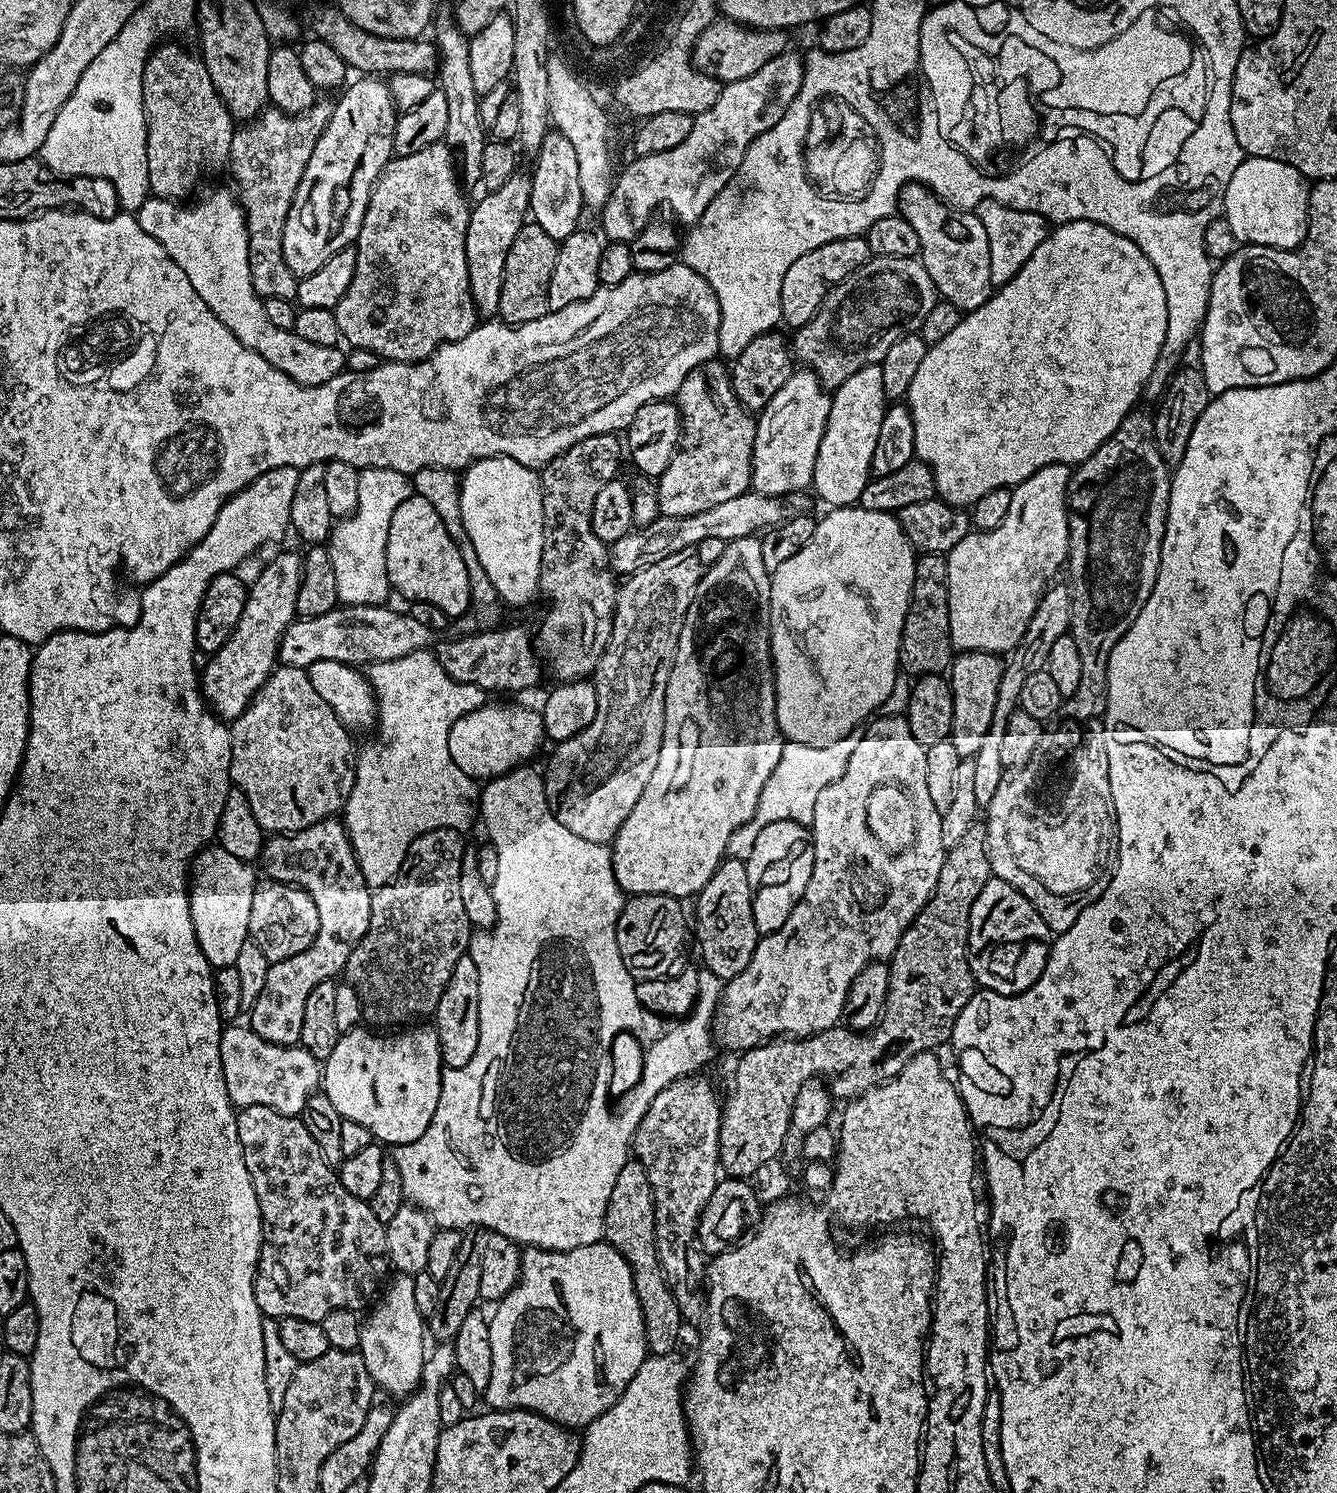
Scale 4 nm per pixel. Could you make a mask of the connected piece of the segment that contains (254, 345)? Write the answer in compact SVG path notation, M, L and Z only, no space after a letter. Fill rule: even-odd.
M216 188L197 204L188 203L192 202L149 198L135 213L135 218L142 230L146 230L154 242L167 248L176 264L182 266L186 278L190 278L190 286L198 290L198 298L214 310L226 330L230 330L242 346L254 350L254 354L262 354L270 366L282 370L282 374L294 378L299 384L318 386L345 371L346 364L339 347L314 346L314 342L305 342L292 330L278 330L278 326L266 318L264 301L254 290L250 278L244 210L233 189Z

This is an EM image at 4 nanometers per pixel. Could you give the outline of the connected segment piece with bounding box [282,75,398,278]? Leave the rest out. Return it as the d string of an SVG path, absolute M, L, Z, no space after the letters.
M365 75L356 79L360 80L353 79L339 93L340 101L337 99L333 103L330 122L326 122L326 130L322 130L322 138L318 138L314 154L310 154L310 166L306 166L302 182L298 182L294 202L290 202L290 214L286 214L286 226L282 230L282 258L286 258L286 266L290 266L298 278L314 274L314 270L318 270L326 258L338 254L338 250L355 245L358 230L362 230L362 218L366 218L372 187L376 184L378 174L394 155L392 143L398 109L392 102L392 92L383 79L375 76Z

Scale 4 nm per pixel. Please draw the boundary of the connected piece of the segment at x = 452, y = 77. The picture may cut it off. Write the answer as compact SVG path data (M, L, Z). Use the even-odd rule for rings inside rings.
M437 15L434 20L434 32L435 28L434 43L436 52L440 55L438 90L446 94L447 103L446 134L443 143L451 148L463 183L476 186L480 184L482 174L482 150L486 143L486 126L478 114L481 97L474 90L474 81L470 71L469 37L462 29L456 27L456 21L451 15Z

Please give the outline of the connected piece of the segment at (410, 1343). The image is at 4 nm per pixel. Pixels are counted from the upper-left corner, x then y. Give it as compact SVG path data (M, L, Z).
M393 1275L383 1289L383 1296L384 1300L375 1301L376 1309L374 1304L367 1313L369 1316L363 1317L358 1351L366 1362L366 1370L370 1370L372 1383L381 1393L389 1392L392 1396L407 1398L416 1391L416 1385L420 1382L426 1355L426 1328L418 1305L414 1302L414 1276Z

